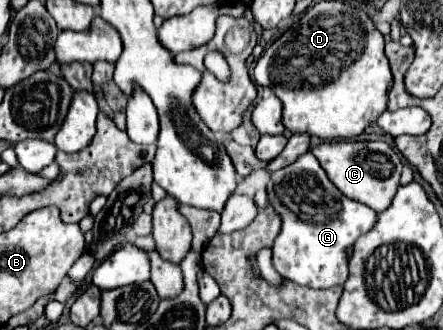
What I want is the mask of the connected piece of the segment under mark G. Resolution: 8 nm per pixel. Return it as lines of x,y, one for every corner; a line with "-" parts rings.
312,152
302,154
294,164
270,174
268,182
268,200
276,214
282,218
282,228
278,238
274,240
274,252
272,252
272,266
274,270
300,286
308,288
330,288
330,286
342,286
348,278
348,250
354,246
354,242
370,232
374,228
378,214
368,208
362,202
346,198
326,176
324,168
316,160

